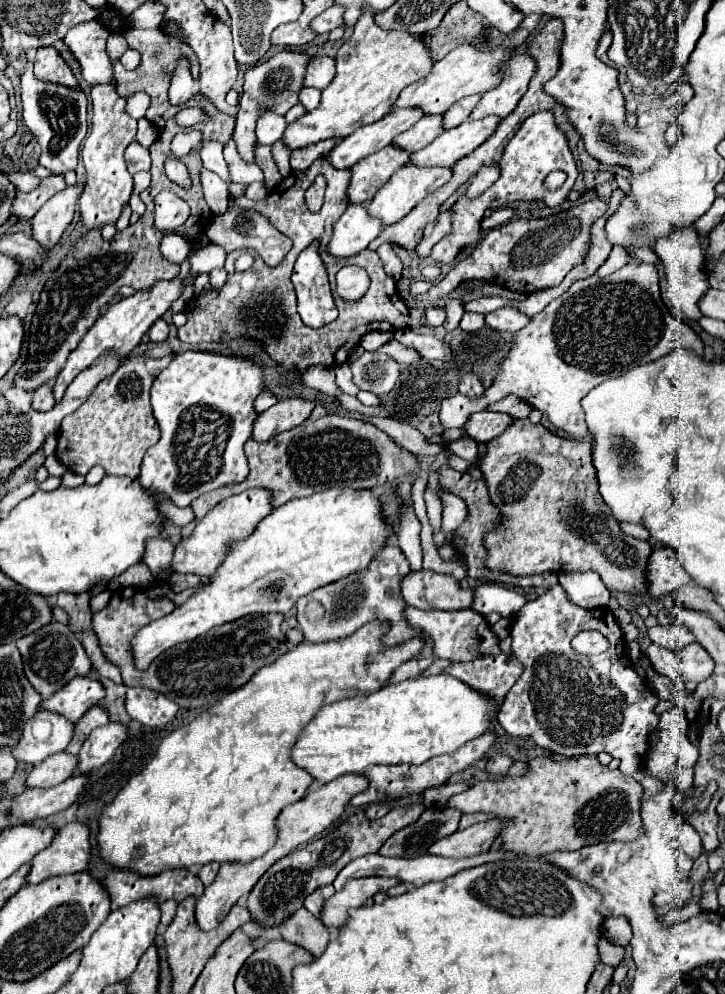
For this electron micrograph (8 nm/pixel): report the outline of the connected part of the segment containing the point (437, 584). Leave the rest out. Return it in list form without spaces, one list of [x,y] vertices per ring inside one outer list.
[[[425,569],[411,571],[403,579],[401,587],[403,599],[415,609],[457,611],[473,607],[473,589],[463,589],[451,575]]]

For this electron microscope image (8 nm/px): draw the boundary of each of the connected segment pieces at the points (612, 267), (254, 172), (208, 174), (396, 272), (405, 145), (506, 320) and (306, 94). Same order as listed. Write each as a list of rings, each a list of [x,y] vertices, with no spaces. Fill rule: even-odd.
[[[615,247],[613,253],[611,253],[609,259],[603,263],[603,267],[601,267],[601,271],[599,271],[597,275],[599,275],[599,277],[607,277],[607,275],[615,273],[617,269],[621,269],[623,265],[627,265],[627,263],[631,261],[631,255],[625,253],[625,251],[627,251],[627,249],[623,249],[623,247]]]
[[[229,139],[225,143],[223,155],[225,155],[225,161],[229,165],[229,181],[233,181],[233,183],[255,183],[255,181],[261,183],[263,181],[261,169],[255,163],[247,163],[241,159],[233,139]]]
[[[209,169],[201,171],[201,183],[203,183],[203,191],[205,191],[205,201],[209,205],[209,209],[213,211],[213,215],[223,215],[229,203],[229,189],[225,185],[225,181],[215,175]]]
[[[381,245],[381,249],[377,249],[381,261],[383,261],[383,269],[389,277],[393,277],[395,281],[401,279],[401,261],[399,257],[393,253],[393,249],[389,245]]]
[[[421,117],[415,125],[397,135],[393,139],[393,145],[407,153],[415,153],[425,145],[429,145],[439,133],[441,133],[441,117]]]
[[[505,305],[505,307],[485,315],[485,321],[487,321],[489,327],[493,327],[497,331],[511,331],[511,333],[515,333],[515,331],[523,329],[525,325],[529,325],[531,317],[521,313],[519,309],[511,307],[511,305]]]
[[[303,87],[301,93],[299,93],[299,101],[303,103],[303,107],[309,111],[309,109],[315,109],[321,101],[321,91],[313,89],[313,87]]]

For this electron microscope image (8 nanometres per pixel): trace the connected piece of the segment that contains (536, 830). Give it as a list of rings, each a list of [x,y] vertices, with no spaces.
[[[582,755],[577,759],[553,761],[553,759],[531,759],[527,761],[529,771],[519,777],[495,777],[473,785],[469,791],[453,795],[447,807],[459,809],[461,813],[493,813],[507,819],[503,827],[503,849],[523,855],[545,855],[551,851],[577,851],[587,845],[601,841],[631,841],[643,833],[643,823],[639,817],[643,787],[637,779],[623,775],[619,769],[611,771],[599,763],[595,755]]]

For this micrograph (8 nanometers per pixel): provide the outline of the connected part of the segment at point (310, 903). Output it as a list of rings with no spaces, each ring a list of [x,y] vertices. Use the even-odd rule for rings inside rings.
[[[325,885],[317,891],[313,891],[307,899],[305,899],[305,907],[315,915],[315,917],[321,917],[321,909],[323,909],[323,903],[335,893],[333,885]]]

